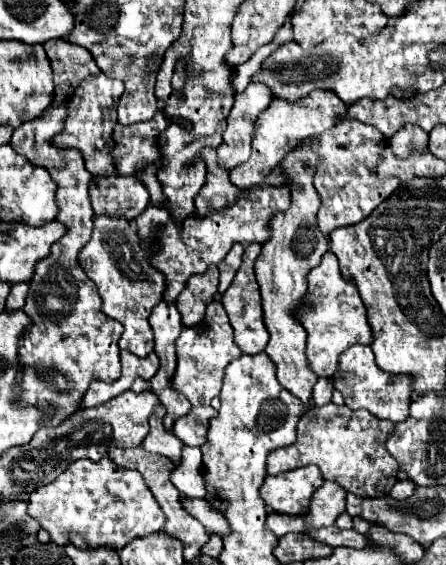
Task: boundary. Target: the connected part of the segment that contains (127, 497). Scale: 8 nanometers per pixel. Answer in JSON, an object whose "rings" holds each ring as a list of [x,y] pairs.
{"rings":[[[108,457],[96,463],[88,459],[72,463],[56,481],[30,495],[28,513],[50,533],[52,543],[70,543],[78,549],[122,549],[138,537],[162,531],[166,521],[142,475],[134,469],[116,467]]]}

